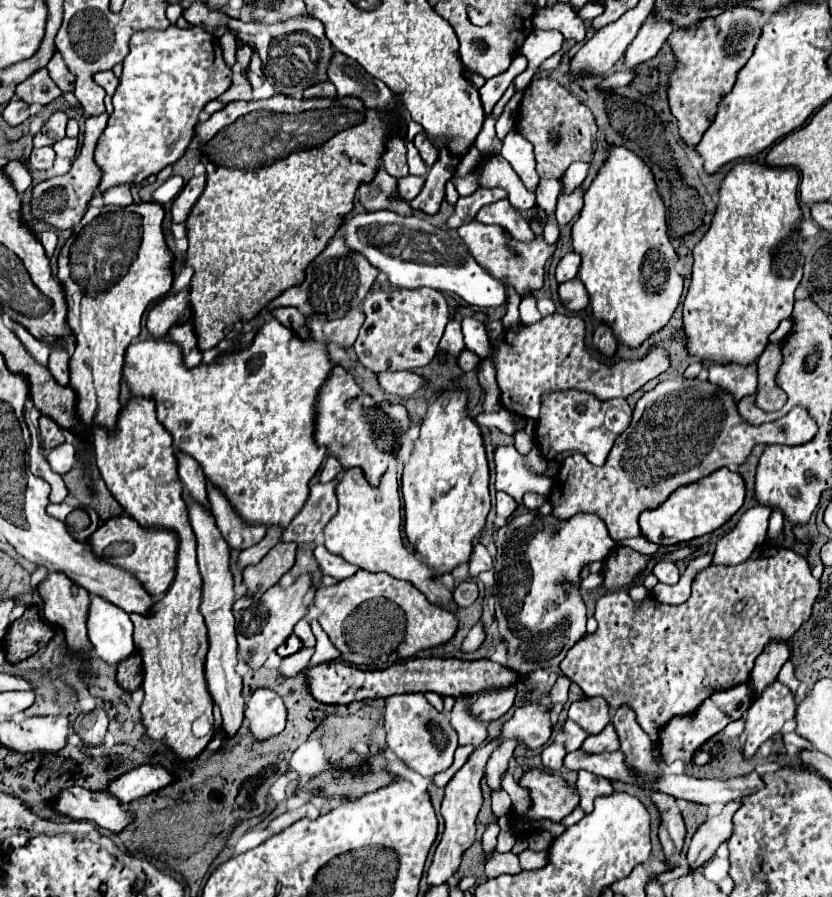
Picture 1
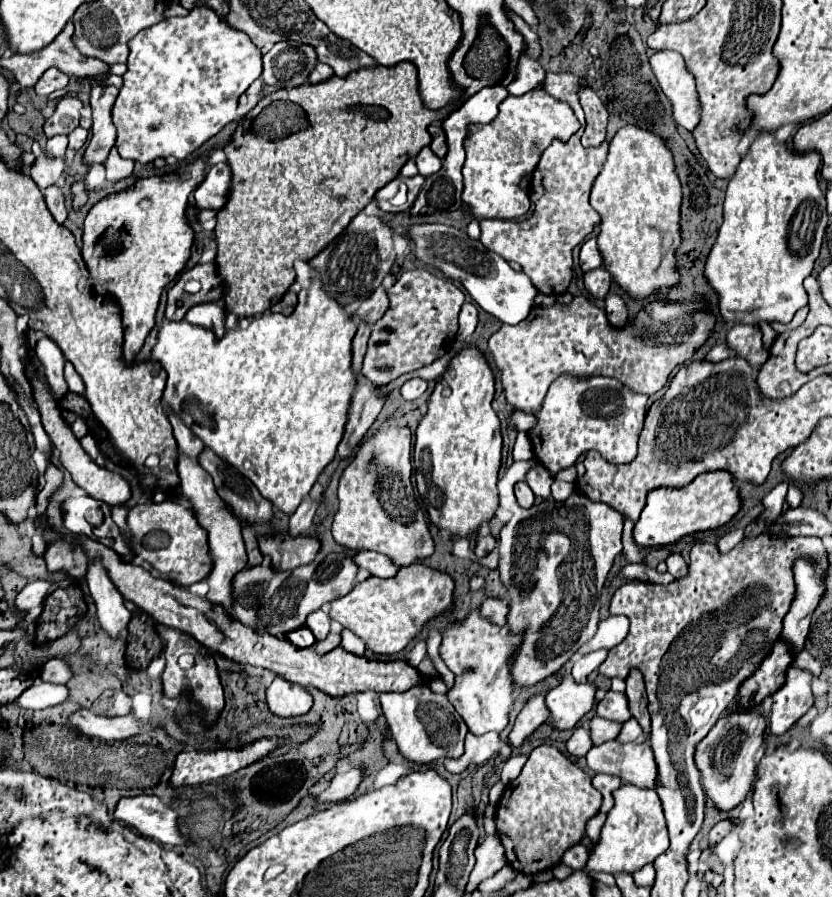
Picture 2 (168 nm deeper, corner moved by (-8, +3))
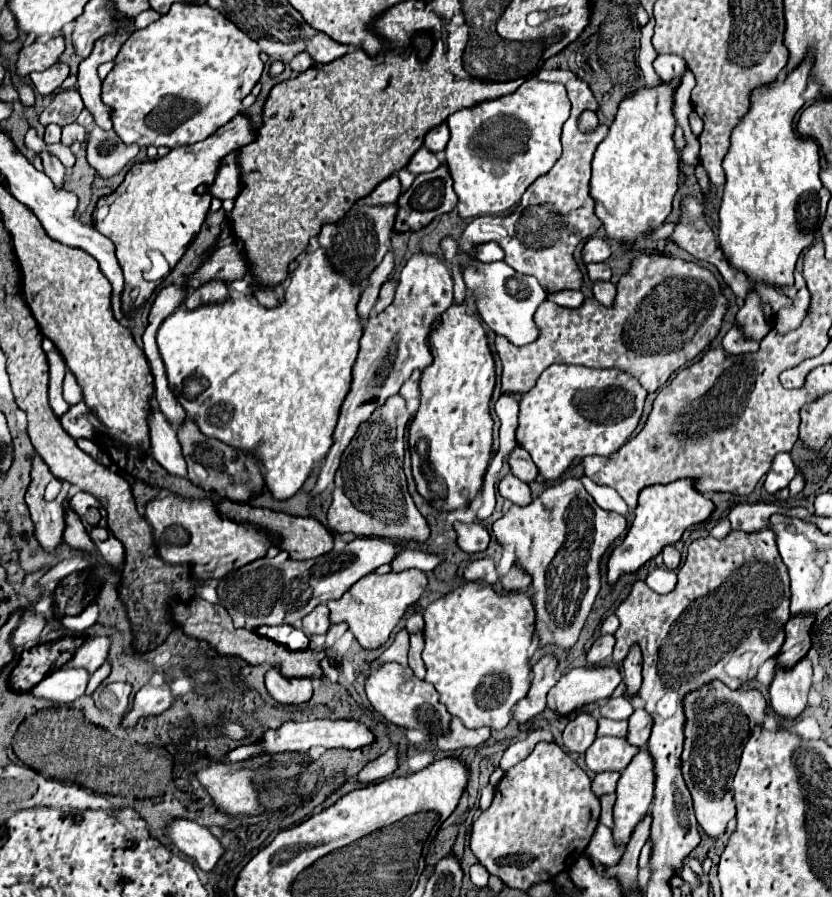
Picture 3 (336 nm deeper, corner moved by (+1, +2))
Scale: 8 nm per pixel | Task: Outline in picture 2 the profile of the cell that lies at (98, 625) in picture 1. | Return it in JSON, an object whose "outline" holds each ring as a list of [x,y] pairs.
{"outline":[[[101,559],[89,561],[87,569],[87,585],[97,605],[97,619],[101,627],[111,635],[117,637],[127,629],[127,623],[131,619],[131,611],[123,605],[123,595],[117,591],[113,581],[107,575],[107,569],[103,567]]]}

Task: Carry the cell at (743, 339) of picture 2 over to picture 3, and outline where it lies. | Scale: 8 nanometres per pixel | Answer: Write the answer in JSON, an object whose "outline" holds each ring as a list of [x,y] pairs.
{"outline":[[[750,292],[744,306],[736,314],[736,326],[740,326],[742,336],[748,340],[762,340],[770,332],[770,324],[764,320],[760,298],[756,292]]]}

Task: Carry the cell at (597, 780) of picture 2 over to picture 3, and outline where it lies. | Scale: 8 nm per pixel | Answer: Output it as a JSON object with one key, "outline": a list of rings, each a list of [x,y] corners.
{"outline":[[[600,772],[596,774],[596,778],[592,780],[592,792],[602,798],[606,794],[612,794],[616,790],[616,782],[618,782],[620,774],[616,772]]]}

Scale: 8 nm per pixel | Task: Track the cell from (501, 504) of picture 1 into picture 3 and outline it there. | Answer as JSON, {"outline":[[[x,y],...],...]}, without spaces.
{"outline":[[[508,474],[508,476],[502,478],[498,490],[500,490],[500,496],[502,496],[502,498],[510,500],[510,502],[516,504],[516,506],[528,506],[528,502],[532,502],[528,484],[520,482],[520,480],[518,480],[516,476],[512,476],[512,474]]]}

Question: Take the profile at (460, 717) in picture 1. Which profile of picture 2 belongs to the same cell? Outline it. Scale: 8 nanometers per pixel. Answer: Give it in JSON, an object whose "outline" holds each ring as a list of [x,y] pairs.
{"outline":[[[473,609],[463,621],[441,629],[441,635],[443,643],[439,647],[439,655],[455,673],[455,683],[447,691],[449,701],[473,735],[483,735],[487,731],[501,733],[509,723],[509,711],[515,701],[515,685],[509,669],[523,635],[515,635],[507,627],[493,625],[489,619],[481,617],[481,609]]]}

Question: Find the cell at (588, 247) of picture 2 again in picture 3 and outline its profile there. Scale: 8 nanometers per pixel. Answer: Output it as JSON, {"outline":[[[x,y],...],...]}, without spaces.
{"outline":[[[594,236],[594,238],[590,238],[590,240],[584,244],[580,256],[582,256],[582,262],[584,262],[584,264],[604,262],[604,260],[610,256],[610,244],[608,244],[604,238],[596,238],[596,236]]]}

